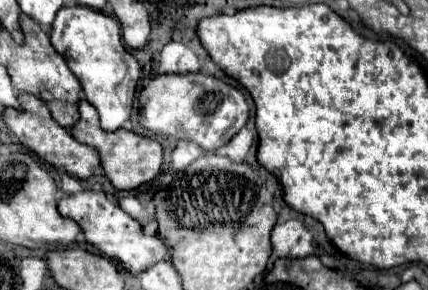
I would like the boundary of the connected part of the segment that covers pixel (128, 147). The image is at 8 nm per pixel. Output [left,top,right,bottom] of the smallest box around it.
[72,99,164,189]

